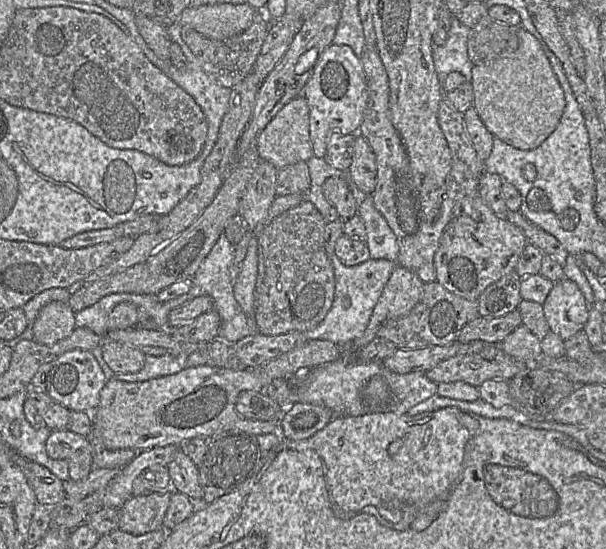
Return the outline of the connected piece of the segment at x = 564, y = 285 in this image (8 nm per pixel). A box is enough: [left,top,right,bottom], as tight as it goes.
[543,278,590,341]

